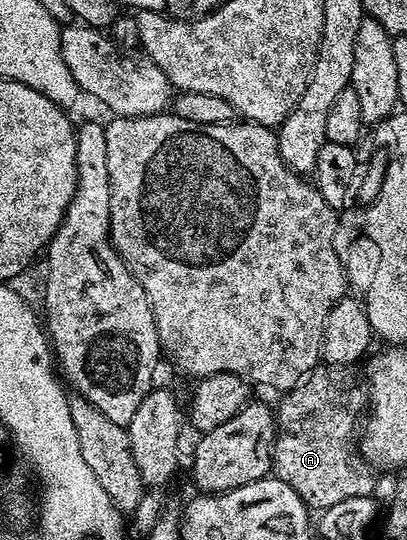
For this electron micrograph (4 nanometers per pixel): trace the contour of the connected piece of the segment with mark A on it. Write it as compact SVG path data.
M321 362L297 387L279 396L280 408L274 411L276 440L271 474L286 481L309 509L336 509L347 499L364 501L376 487L377 472L368 465L356 468L352 460L354 436L366 411L366 391L354 372L352 367Z

